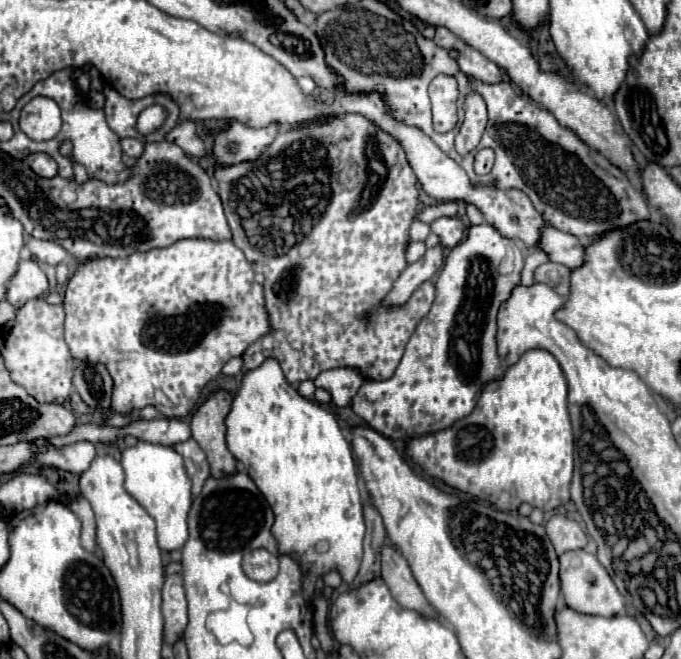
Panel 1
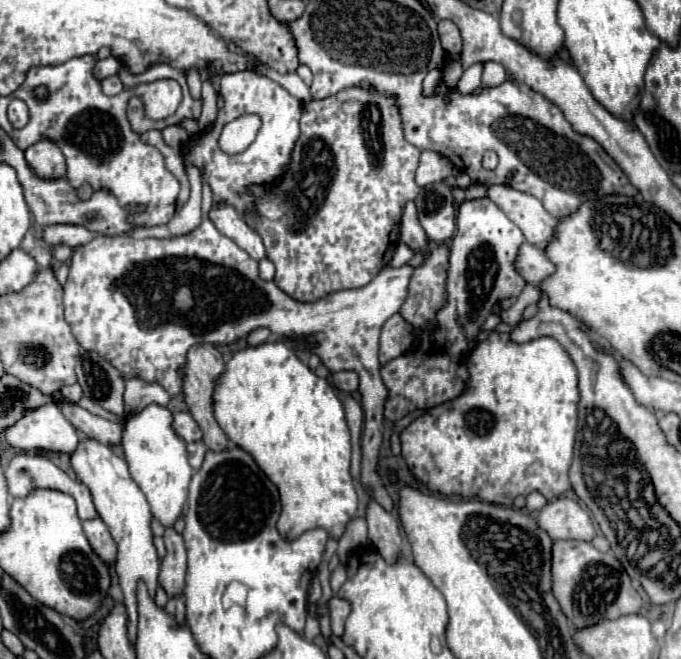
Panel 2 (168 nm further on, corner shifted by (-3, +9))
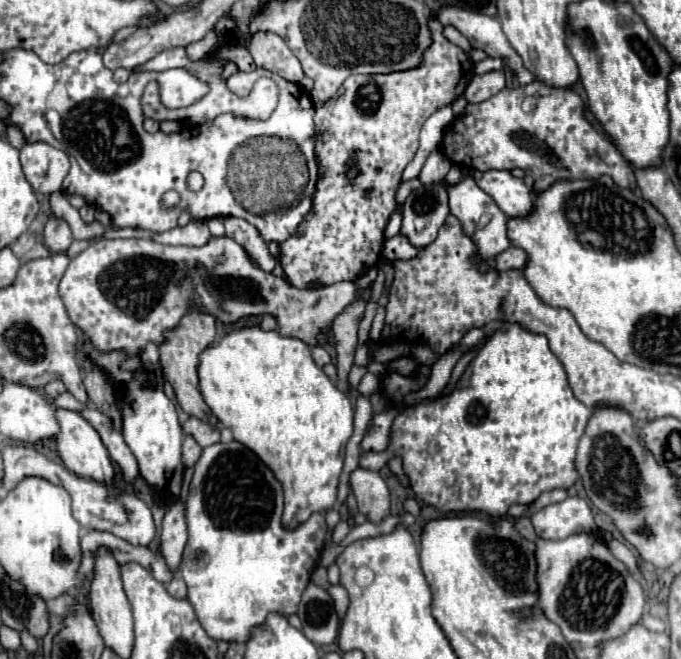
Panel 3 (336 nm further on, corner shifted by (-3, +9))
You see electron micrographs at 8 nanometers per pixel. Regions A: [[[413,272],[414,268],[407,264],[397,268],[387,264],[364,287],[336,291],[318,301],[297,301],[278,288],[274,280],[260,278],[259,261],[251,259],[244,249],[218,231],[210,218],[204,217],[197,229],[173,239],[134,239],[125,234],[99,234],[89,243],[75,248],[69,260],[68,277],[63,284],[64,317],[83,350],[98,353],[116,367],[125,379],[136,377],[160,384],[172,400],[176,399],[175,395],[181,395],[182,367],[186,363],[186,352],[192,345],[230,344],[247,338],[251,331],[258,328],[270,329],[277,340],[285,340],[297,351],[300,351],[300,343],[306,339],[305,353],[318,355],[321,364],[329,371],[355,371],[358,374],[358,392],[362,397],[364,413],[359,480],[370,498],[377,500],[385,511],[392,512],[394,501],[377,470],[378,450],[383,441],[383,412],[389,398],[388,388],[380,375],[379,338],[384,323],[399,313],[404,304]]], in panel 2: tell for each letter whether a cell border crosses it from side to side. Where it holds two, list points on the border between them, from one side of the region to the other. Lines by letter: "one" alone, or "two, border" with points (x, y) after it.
A: one

